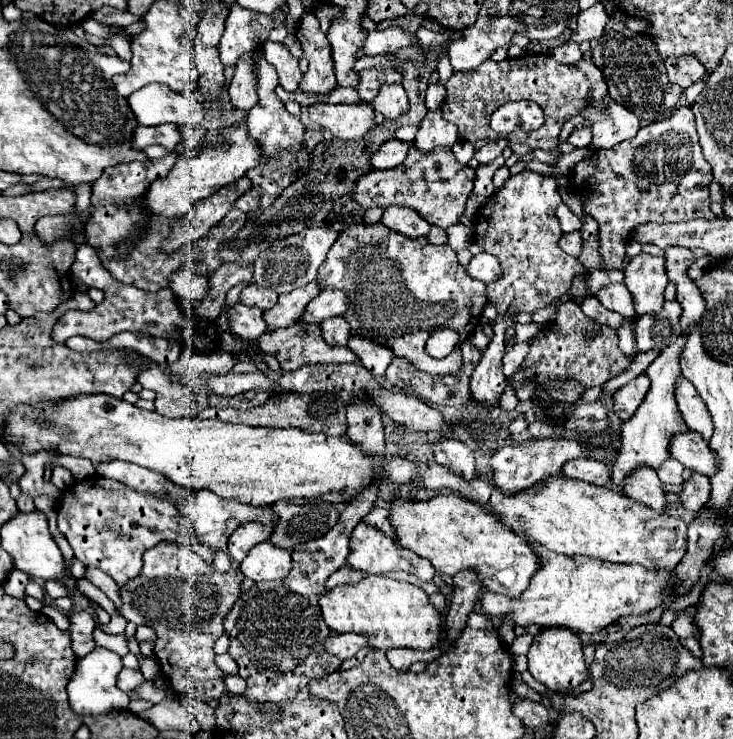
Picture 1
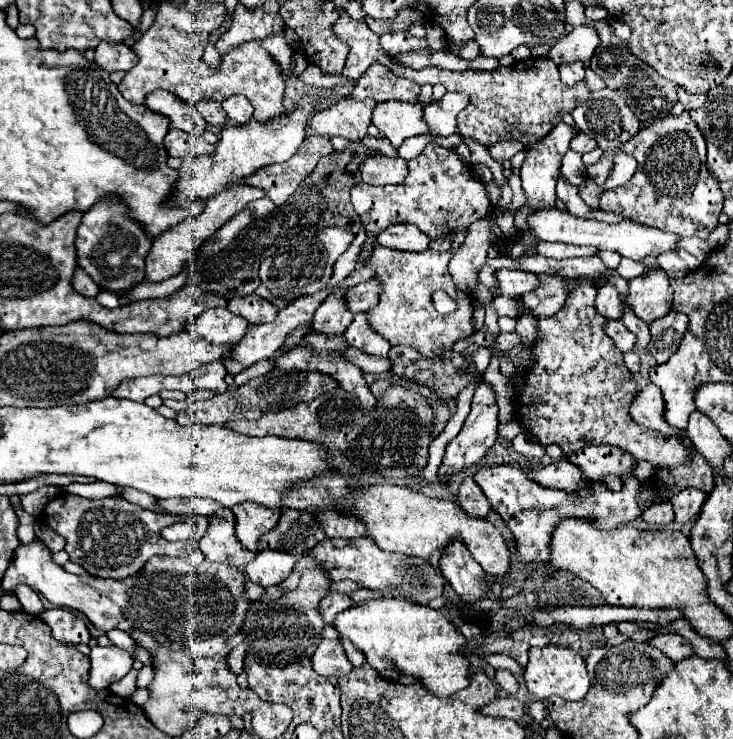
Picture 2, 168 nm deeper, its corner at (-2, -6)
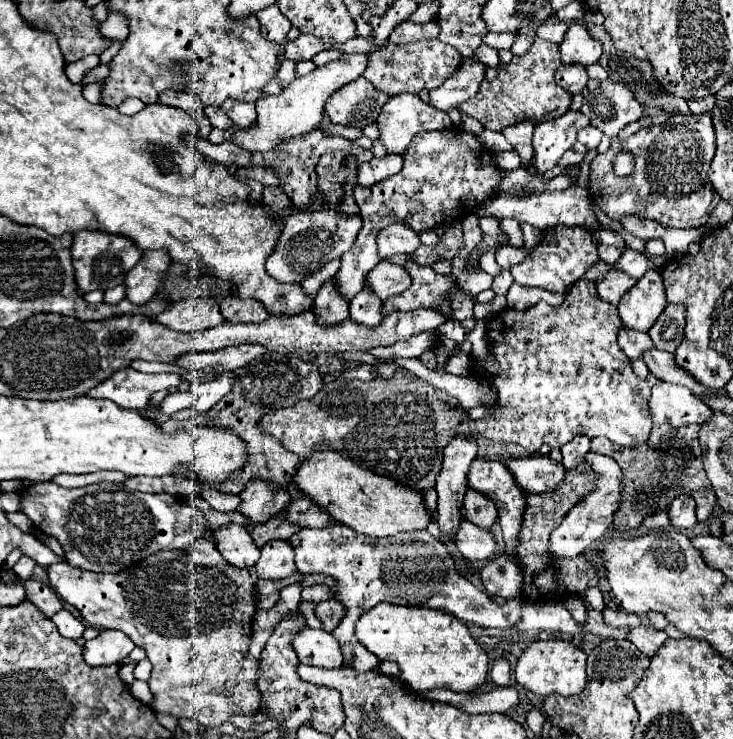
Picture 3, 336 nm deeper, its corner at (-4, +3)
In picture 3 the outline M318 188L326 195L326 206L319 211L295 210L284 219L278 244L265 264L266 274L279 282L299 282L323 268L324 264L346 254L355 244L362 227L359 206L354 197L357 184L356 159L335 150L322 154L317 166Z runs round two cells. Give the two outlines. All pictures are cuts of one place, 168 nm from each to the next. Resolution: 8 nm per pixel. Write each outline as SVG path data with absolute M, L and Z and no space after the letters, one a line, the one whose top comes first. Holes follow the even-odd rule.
M339 150L322 154L316 171L318 188L326 195L324 209L358 215L360 209L354 197L358 165L354 155Z
M331 209L295 210L284 219L278 244L265 264L266 274L279 282L299 282L323 268L324 264L346 254L355 244L361 230L361 217Z

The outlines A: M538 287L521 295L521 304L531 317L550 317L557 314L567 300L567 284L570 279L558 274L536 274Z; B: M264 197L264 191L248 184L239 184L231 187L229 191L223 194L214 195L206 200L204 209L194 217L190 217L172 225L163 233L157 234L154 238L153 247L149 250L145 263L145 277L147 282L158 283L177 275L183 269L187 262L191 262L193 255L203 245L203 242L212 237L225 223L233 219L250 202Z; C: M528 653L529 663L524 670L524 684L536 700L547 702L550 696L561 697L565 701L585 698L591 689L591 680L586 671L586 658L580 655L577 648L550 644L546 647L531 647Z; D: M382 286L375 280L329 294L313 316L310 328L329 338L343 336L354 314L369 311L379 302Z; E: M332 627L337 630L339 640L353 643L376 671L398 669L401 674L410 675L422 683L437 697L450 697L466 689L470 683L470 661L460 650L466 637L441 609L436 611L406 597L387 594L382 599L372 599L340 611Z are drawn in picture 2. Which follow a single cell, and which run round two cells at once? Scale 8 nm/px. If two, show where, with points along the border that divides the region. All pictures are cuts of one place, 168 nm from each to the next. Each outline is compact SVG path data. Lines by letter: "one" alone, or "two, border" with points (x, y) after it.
A: one
B: one
C: one
D: two, border (345, 290), (343, 293), (343, 304), (353, 314)
E: one

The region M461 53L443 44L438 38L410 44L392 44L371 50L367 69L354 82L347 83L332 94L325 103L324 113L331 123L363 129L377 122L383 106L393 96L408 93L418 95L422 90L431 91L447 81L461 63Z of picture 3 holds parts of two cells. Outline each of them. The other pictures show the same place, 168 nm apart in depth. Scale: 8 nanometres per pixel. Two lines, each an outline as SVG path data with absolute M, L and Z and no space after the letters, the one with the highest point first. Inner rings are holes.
M438 38L421 40L410 44L392 44L371 50L370 62L362 76L373 86L389 96L408 93L418 95L422 90L431 91L447 81L461 63L461 53L443 44Z
M364 76L347 83L332 94L325 103L324 113L331 123L363 129L377 122L383 106L392 96L377 90Z

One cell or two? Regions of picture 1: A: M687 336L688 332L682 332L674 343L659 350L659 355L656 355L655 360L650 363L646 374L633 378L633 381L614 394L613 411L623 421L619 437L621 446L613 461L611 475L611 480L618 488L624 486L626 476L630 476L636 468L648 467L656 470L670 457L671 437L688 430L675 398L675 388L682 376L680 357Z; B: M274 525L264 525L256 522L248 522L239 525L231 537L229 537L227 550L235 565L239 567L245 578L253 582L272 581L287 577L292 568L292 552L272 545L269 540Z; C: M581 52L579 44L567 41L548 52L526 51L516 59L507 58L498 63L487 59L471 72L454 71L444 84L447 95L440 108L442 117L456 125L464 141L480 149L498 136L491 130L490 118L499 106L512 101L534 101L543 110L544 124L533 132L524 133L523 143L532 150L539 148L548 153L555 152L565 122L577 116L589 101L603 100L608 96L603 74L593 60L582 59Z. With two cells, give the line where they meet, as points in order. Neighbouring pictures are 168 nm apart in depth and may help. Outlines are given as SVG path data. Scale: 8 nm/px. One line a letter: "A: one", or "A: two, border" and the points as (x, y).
A: two, border (646, 374), (650, 383), (646, 395), (635, 412), (623, 422)
B: two, border (267, 541), (264, 540), (255, 544), (239, 565)
C: two, border (547, 52), (563, 64), (573, 64), (581, 59)

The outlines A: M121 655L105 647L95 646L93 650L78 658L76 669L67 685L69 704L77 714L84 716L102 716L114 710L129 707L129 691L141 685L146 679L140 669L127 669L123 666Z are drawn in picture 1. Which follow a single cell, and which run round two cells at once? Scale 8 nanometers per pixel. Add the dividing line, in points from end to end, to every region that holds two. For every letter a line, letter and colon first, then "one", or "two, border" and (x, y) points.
A: two, border (123, 667), (116, 676), (116, 686), (127, 693)

